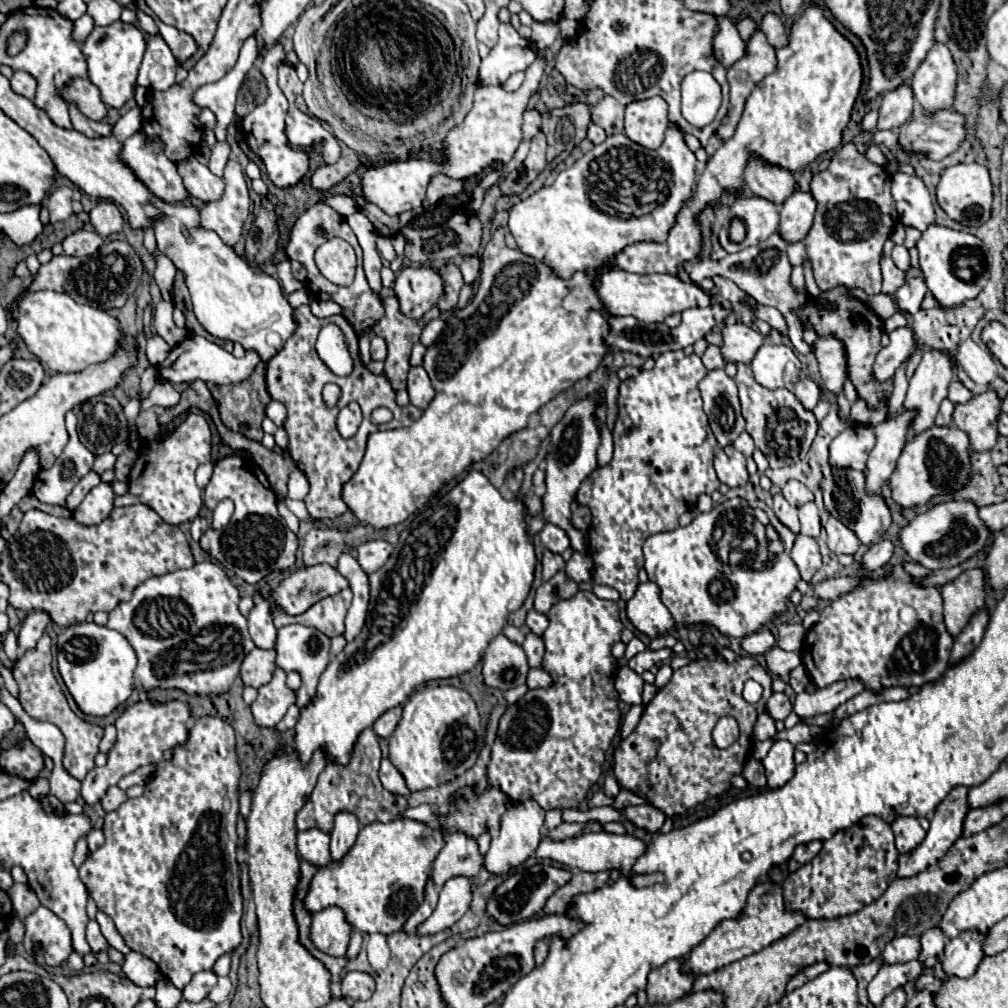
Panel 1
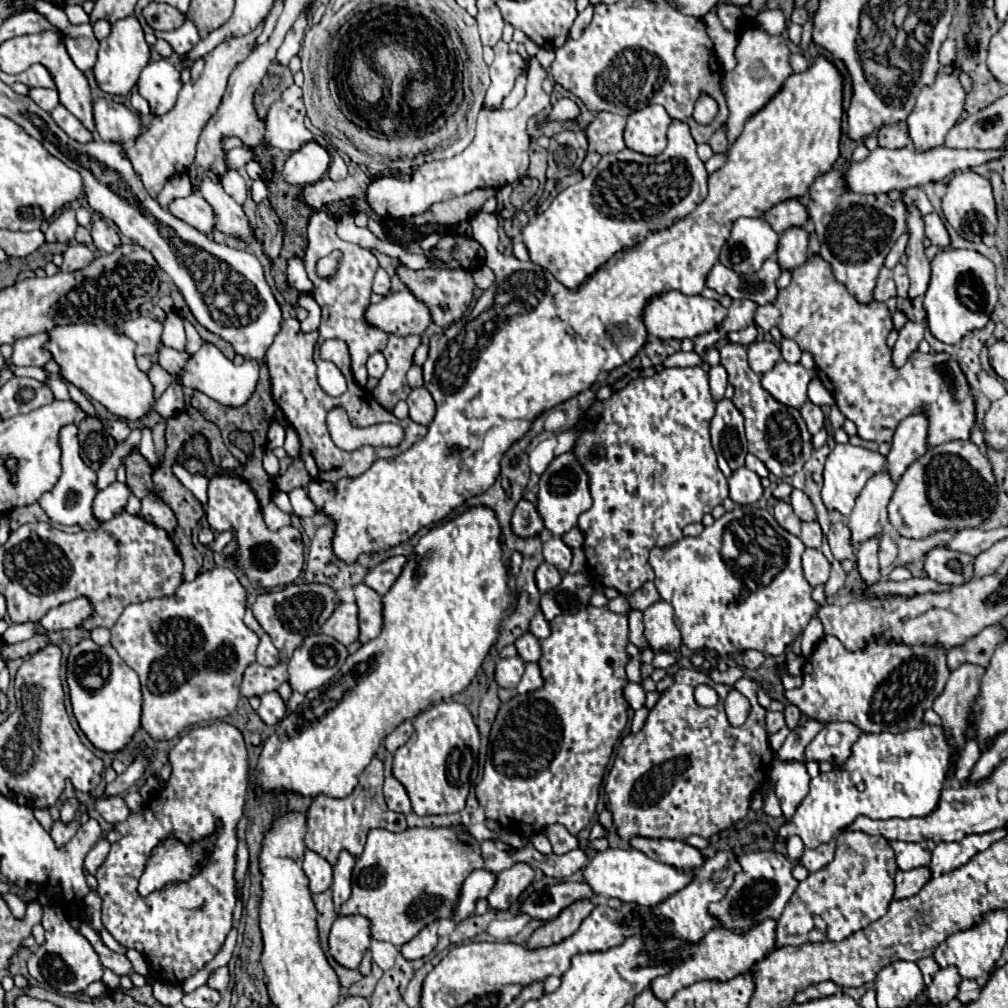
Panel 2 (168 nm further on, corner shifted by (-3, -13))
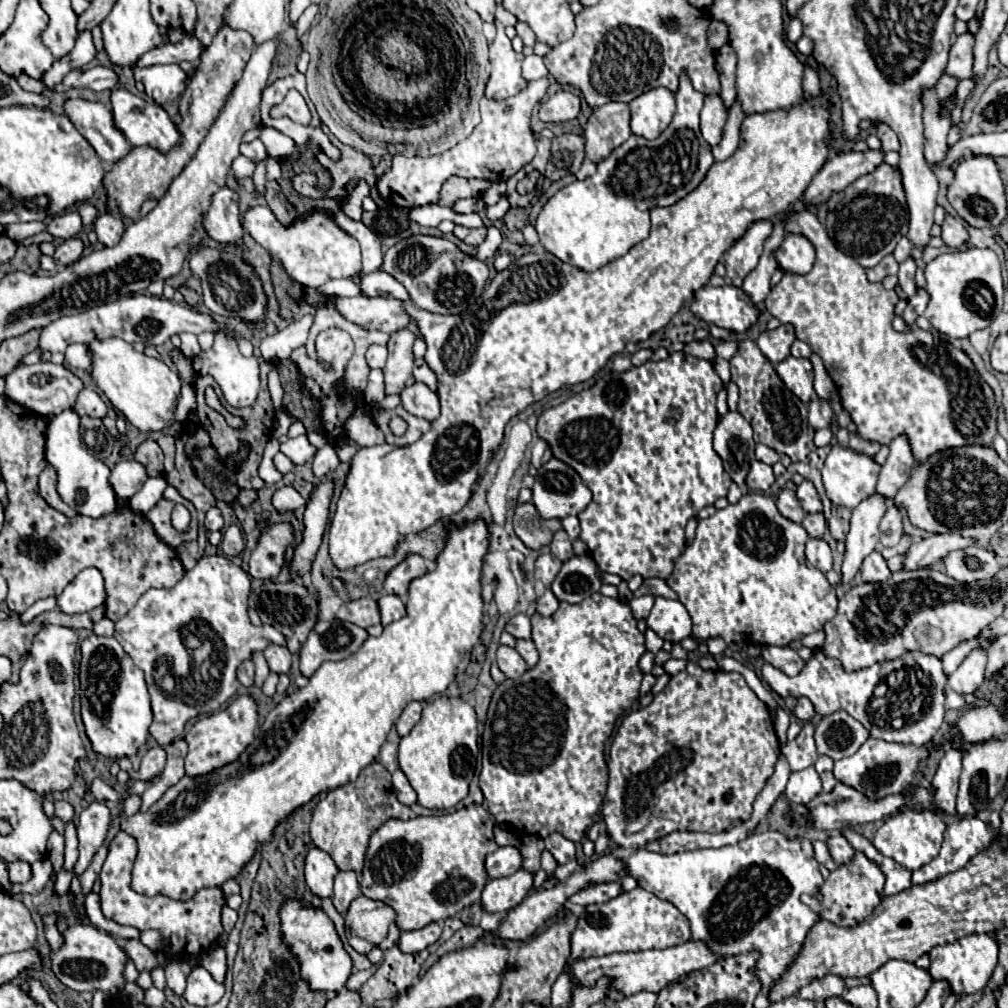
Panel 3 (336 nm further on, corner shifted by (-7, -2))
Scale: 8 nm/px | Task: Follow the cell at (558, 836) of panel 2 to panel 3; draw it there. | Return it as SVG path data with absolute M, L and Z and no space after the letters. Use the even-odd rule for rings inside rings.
M551 834L545 838L545 848L553 854L553 858L559 864L567 864L569 860L575 858L575 844L561 834Z

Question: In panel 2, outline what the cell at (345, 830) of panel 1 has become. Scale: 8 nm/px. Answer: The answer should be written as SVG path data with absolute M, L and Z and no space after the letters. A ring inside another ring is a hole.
M341 851L337 863L333 865L333 901L335 901L335 909L339 911L339 905L343 901L347 901L347 897L351 895L351 871L355 865L355 857L349 851Z

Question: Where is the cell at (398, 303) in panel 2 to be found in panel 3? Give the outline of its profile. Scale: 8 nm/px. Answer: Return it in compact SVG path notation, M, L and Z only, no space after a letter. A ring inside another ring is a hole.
M337 298L335 310L365 330L381 330L387 334L411 322L395 298Z

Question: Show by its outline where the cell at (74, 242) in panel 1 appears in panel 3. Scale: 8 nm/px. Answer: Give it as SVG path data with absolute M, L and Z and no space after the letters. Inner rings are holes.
M71 238L57 246L53 260L57 266L69 266L69 264L77 262L81 258L81 254L83 254L83 242L79 238Z

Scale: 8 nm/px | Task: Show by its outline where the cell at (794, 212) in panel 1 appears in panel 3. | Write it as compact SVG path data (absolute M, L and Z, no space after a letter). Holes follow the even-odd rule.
M787 234L779 250L775 252L775 260L783 272L789 274L807 274L815 262L815 248L807 238L799 234Z

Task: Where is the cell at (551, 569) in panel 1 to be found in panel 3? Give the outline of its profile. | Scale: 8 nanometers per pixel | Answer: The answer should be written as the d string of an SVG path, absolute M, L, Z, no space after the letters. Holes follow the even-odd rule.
M539 554L537 562L535 562L535 576L545 584L545 586L551 586L551 582L555 580L555 576L559 574L561 570L561 564L559 558L555 558L553 554Z

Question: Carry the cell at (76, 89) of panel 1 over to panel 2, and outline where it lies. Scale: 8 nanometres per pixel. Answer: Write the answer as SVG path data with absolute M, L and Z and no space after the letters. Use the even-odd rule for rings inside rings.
M109 97L97 99L93 103L93 117L97 133L103 141L127 143L135 139L141 129L141 121L137 119L137 115Z

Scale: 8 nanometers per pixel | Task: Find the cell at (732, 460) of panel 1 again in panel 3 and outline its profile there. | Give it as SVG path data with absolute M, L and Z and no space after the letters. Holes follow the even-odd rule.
M759 460L751 462L751 470L747 474L747 486L749 486L749 490L767 492L773 482L775 482L775 476L773 476L773 468L769 464L763 464Z

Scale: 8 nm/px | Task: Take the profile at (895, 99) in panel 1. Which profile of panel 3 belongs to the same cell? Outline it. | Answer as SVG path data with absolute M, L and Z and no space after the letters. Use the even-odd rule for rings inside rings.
M879 124L877 126L877 138L881 140L881 148L885 152L889 150L899 150L899 140L895 138L895 132L887 126L887 124Z

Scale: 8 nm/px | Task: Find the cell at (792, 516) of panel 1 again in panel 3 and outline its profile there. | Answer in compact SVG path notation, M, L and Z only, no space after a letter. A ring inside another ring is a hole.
M785 488L785 490L779 494L779 498L777 498L777 508L779 508L779 512L781 512L785 518L789 518L791 522L801 524L803 518L805 518L805 510L799 506L799 500L797 500L795 492L789 490L789 488Z

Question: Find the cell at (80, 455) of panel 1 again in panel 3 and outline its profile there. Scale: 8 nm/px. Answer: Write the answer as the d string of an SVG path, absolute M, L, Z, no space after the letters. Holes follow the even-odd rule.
M65 410L63 414L51 420L49 430L47 430L47 462L57 470L61 498L77 514L101 518L105 514L115 512L117 502L115 502L115 492L109 484L109 468L101 460L91 456L85 444L81 442L79 416L75 414L75 410Z

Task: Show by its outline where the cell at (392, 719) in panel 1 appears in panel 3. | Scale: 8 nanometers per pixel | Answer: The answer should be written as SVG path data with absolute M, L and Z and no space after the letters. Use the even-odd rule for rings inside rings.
M409 702L403 710L403 714L399 716L397 720L397 732L399 736L407 736L411 732L411 728L421 720L421 710L423 710L423 704L421 702Z

